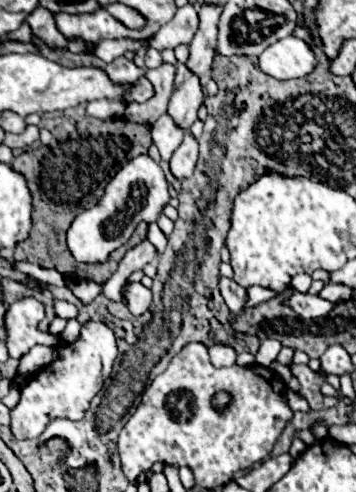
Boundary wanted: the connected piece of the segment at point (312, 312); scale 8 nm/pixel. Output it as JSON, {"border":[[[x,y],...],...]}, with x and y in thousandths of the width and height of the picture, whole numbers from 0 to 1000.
{"border":[[[820,589],[820,598],[798,610],[803,622],[815,622],[831,638],[843,638],[860,650],[876,646],[904,646],[933,630],[933,614],[904,610],[899,602],[871,602],[871,598],[848,598],[837,589]]]}

